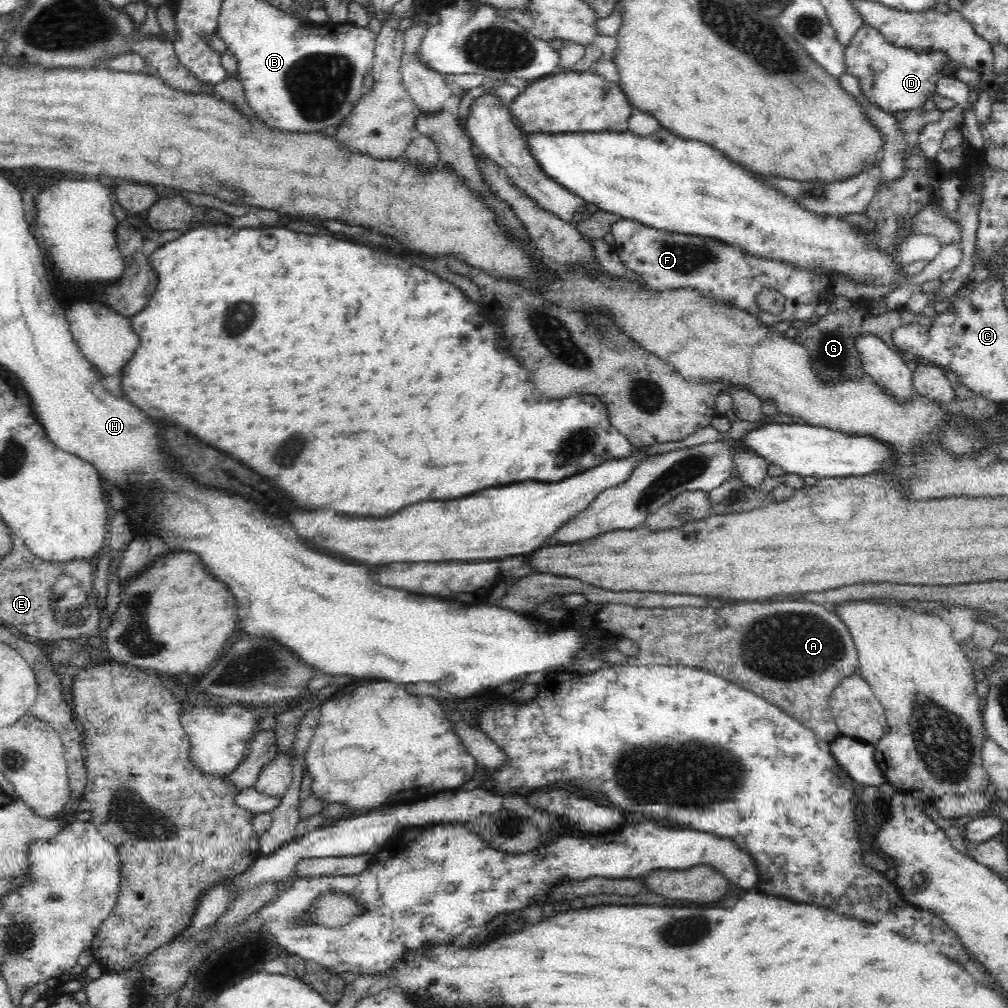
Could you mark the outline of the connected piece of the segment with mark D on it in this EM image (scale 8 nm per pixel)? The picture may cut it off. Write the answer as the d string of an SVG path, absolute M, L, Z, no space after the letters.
M864 23L845 46L845 72L859 80L863 94L882 111L910 111L922 107L937 92L936 82L944 77L946 68L946 59L938 56L939 51L894 46L877 28Z

